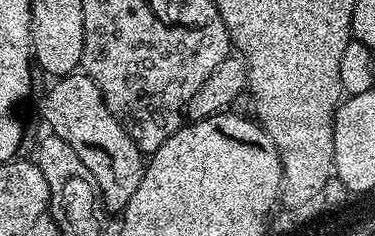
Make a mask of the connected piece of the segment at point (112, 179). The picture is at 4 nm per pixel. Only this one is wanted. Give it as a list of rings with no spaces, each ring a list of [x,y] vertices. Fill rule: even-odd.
[[[70,74],[60,77],[45,93],[43,101],[48,131],[63,138],[63,142],[79,154],[83,166],[91,170],[91,178],[95,178],[95,186],[99,186],[106,213],[124,213],[127,202],[131,202],[135,190],[139,190],[139,182],[143,182],[147,160],[127,130],[123,130],[111,110],[107,110],[99,86],[95,86],[90,76]]]

